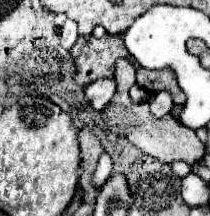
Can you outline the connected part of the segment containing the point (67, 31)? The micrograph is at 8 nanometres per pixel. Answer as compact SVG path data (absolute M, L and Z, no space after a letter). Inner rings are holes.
M68 19L68 21L60 27L60 39L62 39L62 43L68 45L68 47L72 47L72 45L76 43L76 39L78 39L78 25L76 25L72 19Z

